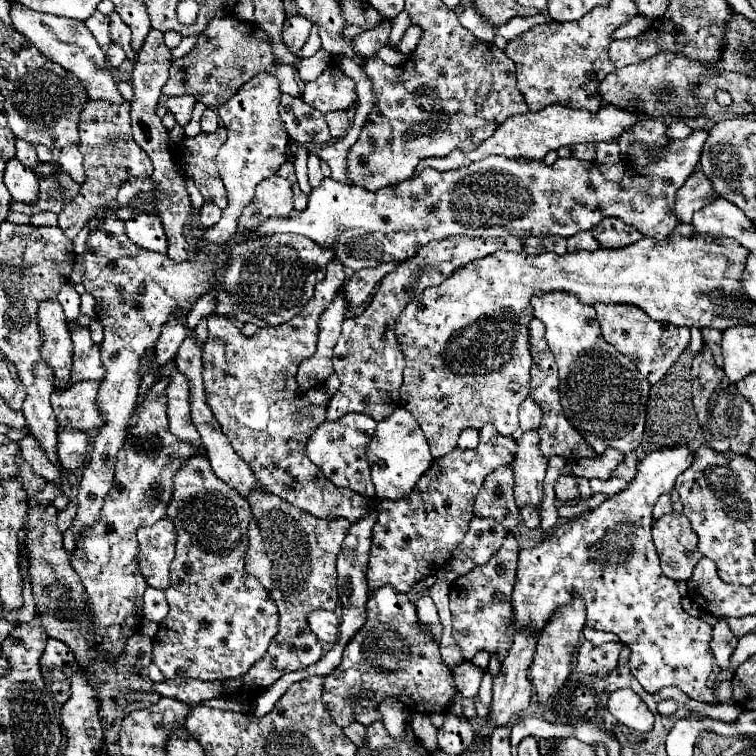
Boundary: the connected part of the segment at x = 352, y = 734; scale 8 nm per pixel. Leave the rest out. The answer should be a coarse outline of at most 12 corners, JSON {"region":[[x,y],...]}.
{"region":[[361,723],[343,727],[351,743],[365,737],[365,727]]}

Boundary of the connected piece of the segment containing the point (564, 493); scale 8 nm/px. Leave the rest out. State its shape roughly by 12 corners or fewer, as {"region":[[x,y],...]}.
{"region":[[563,475],[555,481],[559,501],[581,497],[575,475]]}

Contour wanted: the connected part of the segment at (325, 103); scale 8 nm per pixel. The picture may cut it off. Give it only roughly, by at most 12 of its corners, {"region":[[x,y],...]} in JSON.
{"region":[[339,57],[305,85],[301,99],[323,115],[357,101]]}

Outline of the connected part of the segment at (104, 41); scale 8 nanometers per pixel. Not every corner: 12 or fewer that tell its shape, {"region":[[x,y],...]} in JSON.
{"region":[[95,13],[85,21],[101,47],[111,43],[109,17]]}

